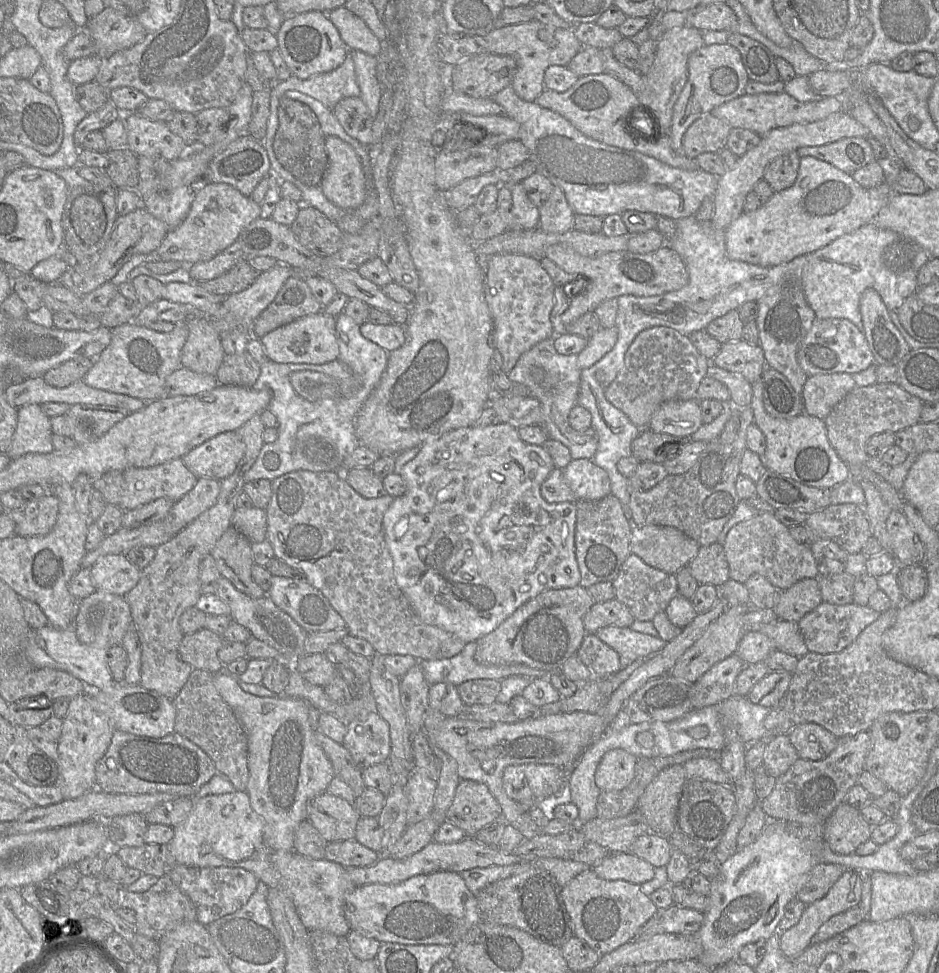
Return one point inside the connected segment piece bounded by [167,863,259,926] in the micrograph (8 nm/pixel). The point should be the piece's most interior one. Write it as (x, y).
(215, 891)

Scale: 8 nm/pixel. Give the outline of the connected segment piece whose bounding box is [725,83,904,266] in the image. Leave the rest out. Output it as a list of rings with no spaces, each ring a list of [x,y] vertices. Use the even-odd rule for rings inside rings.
[[[853,83],[848,88],[850,115],[880,141],[886,151],[883,163],[884,179],[872,188],[864,188],[852,177],[832,164],[812,156],[800,158],[794,184],[773,195],[754,211],[742,212],[725,230],[728,258],[760,266],[775,266],[797,256],[820,249],[836,238],[848,234],[874,220],[879,210],[893,195],[892,184],[903,166],[896,155],[887,130],[872,110],[867,95]]]

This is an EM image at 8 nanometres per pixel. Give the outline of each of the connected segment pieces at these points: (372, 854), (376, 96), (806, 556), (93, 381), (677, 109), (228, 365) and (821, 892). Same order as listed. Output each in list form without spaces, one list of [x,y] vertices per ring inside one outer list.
[[[356,839],[329,842],[325,848],[327,860],[339,863],[346,868],[370,866],[380,857],[378,852],[365,847]]]
[[[351,50],[351,56],[354,61],[356,81],[360,88],[360,98],[368,110],[378,113],[382,95],[382,86],[376,75],[378,57],[360,50]]]
[[[759,512],[730,529],[723,545],[730,579],[744,584],[753,574],[764,576],[778,591],[802,579],[818,578],[819,571],[810,547],[798,543],[774,513]]]
[[[186,321],[175,324],[175,328],[167,333],[132,322],[111,329],[110,344],[94,359],[94,364],[83,381],[92,388],[128,395],[146,402],[164,398],[165,381],[181,366],[181,351],[188,336]]]
[[[728,43],[703,45],[688,58],[688,80],[673,108],[669,131],[672,148],[682,153],[683,136],[690,125],[715,107],[745,94],[748,74],[740,52]]]
[[[247,352],[226,355],[215,374],[219,385],[252,387],[260,376],[260,365]]]
[[[817,863],[800,887],[796,898],[809,905],[823,898],[845,869],[837,864]]]

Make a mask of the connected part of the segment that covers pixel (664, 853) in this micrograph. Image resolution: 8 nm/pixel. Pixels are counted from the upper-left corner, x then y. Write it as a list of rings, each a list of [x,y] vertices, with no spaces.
[[[651,832],[639,836],[632,844],[630,852],[654,867],[660,867],[668,864],[672,850],[669,838]]]

